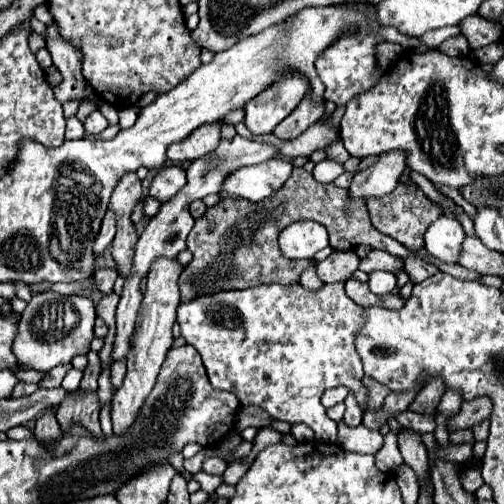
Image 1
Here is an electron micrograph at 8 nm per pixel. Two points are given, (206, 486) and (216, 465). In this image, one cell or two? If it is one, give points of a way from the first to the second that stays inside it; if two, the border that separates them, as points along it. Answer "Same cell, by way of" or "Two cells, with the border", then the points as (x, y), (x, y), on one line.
Two cells, with the border (202, 471), (206, 472), (207, 474), (223, 475)

